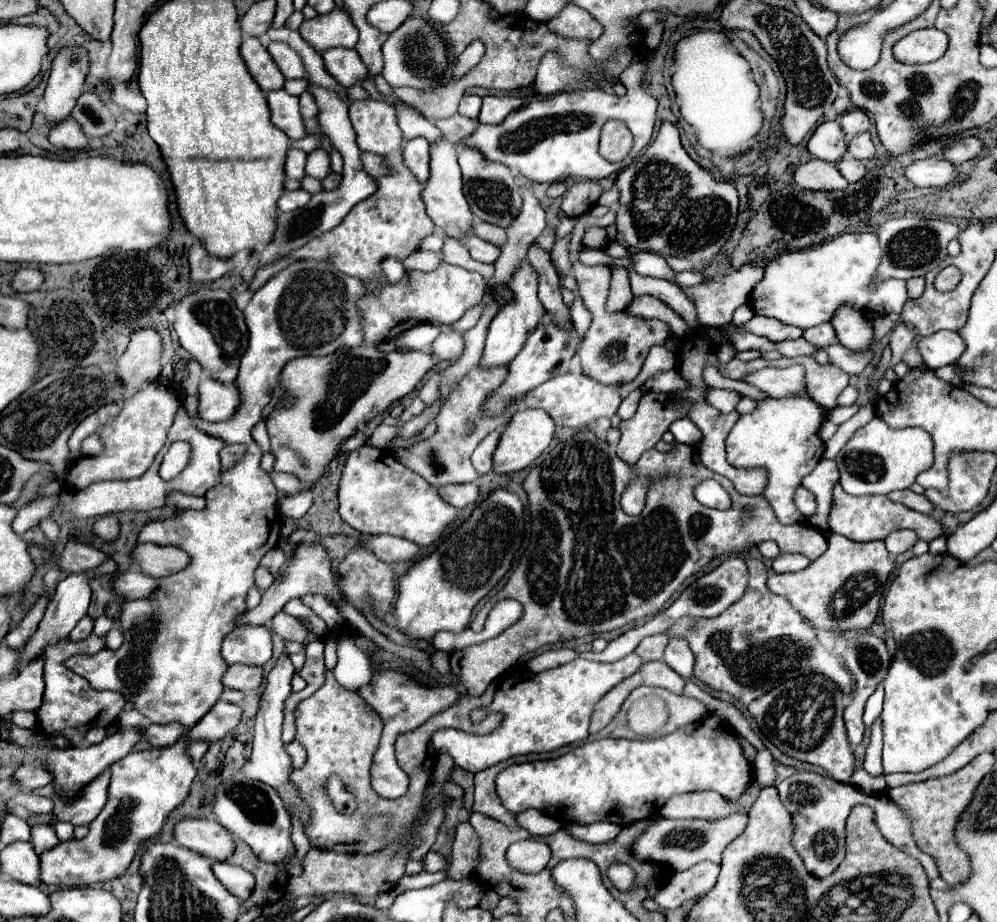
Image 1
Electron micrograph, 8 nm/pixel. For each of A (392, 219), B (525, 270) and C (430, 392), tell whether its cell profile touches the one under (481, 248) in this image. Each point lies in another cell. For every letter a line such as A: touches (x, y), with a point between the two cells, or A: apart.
A: apart
B: apart
C: apart

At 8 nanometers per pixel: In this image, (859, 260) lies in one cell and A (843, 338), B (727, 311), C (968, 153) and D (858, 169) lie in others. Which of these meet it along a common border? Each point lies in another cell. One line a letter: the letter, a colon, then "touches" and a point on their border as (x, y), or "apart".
A: touches (841, 306)
B: touches (756, 284)
C: apart
D: apart

